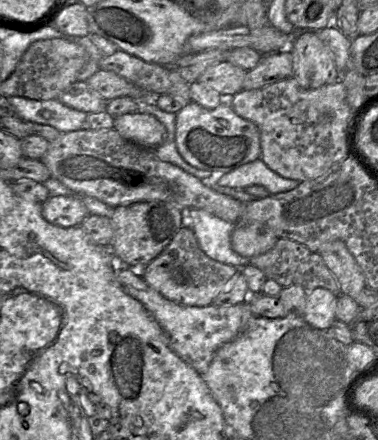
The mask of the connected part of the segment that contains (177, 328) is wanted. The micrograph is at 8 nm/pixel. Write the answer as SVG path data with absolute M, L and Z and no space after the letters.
M117 266L116 276L124 291L141 302L157 321L173 351L200 375L206 373L216 351L235 339L254 316L250 309L250 298L233 306L185 306L165 298L130 268Z

